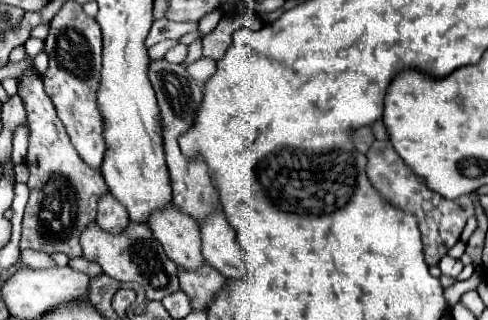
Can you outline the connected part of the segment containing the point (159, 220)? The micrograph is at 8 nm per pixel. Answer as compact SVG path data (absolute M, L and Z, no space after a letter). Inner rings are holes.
M172 203L162 213L154 213L154 217L150 217L150 229L168 259L180 269L198 271L206 263L202 257L202 239L196 221L186 217Z

